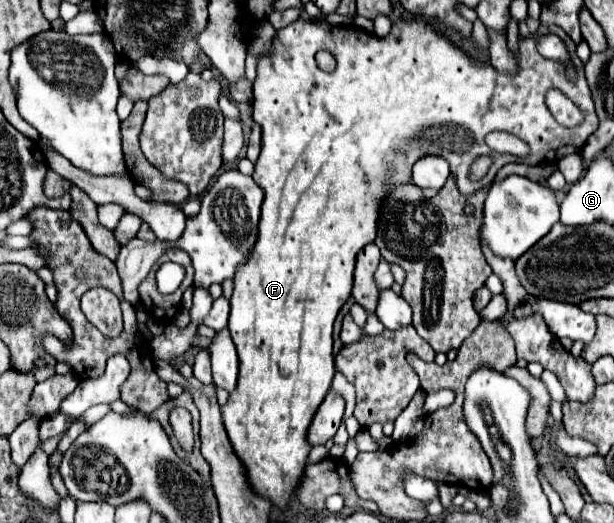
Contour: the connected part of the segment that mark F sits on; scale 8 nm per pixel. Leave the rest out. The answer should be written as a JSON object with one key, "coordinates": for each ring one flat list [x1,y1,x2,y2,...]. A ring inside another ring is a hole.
{"coordinates":[[414,17,414,19,396,19,392,23,392,31,388,37,376,37,370,35,368,31,358,29,356,25,332,25,328,21,320,21,320,23,306,23,306,21,294,21,288,27,276,31,274,43,272,43,272,51,270,55,266,55,264,59,260,59,258,63,258,77,254,81,254,121,262,127,262,153,254,165,254,173,252,179,260,185,260,189,264,191,264,203,262,203,262,215,260,215,260,225,258,225,258,241,252,249,252,255,248,257,248,261,238,267,236,277,234,277,234,295,232,295,232,309,230,309,230,335,234,339,236,351,238,351,238,359,240,359,240,375,238,375,238,387,236,391,230,395,228,403,222,407,222,417,224,417,224,425,226,425,226,433,232,441,232,447,236,451,236,455,242,459,242,463,246,465,248,471,248,481,252,483,252,489,264,497,268,497,272,503,276,503,278,507,284,507,294,491,294,487,298,485,298,479,304,471,306,465,306,457,310,451,310,445,306,441,306,431,308,425,312,421,312,415,316,413,318,405,322,403,324,395,330,389,332,377,334,377,334,355,332,355,332,325,334,319,340,311,340,307,346,303,346,299,350,297,352,291,352,281,354,281,354,263,356,263,356,255,360,249,364,249,368,243,374,243,376,239,376,231,378,231,378,217,380,217,380,203,384,203,384,195,388,195,388,187,392,187,392,183,412,183,412,165,416,163,416,159,422,159,424,155,440,155,450,163,450,171,456,179,456,187,460,191,460,195,468,197,474,195,476,191,488,187,494,177,496,171,500,167,504,167,506,163,518,163,524,161,526,165,538,165,538,163,550,163,550,161,558,161,564,155,570,153,580,153,580,149,584,147,586,139,598,129,598,117,594,113,594,101,590,97,590,89,588,83,584,79,584,63,576,57,576,43,572,43,572,39,568,39,568,35,560,29,560,27,544,27,540,25,540,29,532,35,532,37,518,37,520,39,520,47,514,53,518,59,518,69,514,75,510,73,498,73,486,59,480,57,472,57,470,53,466,53,460,45,456,45,454,41,450,41,448,37,444,37,440,31,436,31,436,27,432,27,426,19],[546,33,554,33,558,35,564,43,566,43,566,51,570,55,570,61,576,69,576,81,572,83,566,75,566,65,560,61,548,61,542,59,536,53,536,37,538,35,546,35],[318,49,326,49,332,51,332,55,336,57,338,65,334,69,334,73,324,73,322,69,318,69,314,55],[550,89,560,89,568,99,572,99,584,113,586,119,580,127,574,129,566,129,562,127,550,113,548,105,546,105,546,93],[492,131,506,131,512,133,516,137,520,137,524,143,528,143,530,147,530,155,526,157,516,157,516,155,508,155,508,153,500,153,500,157,494,157,494,165,488,171,488,175,478,181,478,183,470,183,468,181,468,169,472,165,472,161,480,155,492,153,492,149,486,145,484,137]]}

